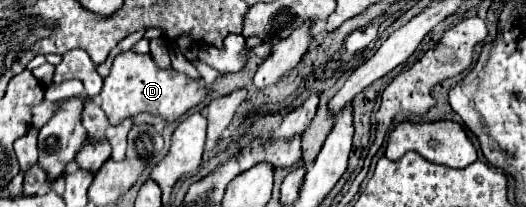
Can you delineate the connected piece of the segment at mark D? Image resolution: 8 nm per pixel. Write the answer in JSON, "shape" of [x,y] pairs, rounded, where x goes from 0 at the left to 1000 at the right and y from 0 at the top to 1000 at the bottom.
{"shape":[[[253,242],[230,251],[211,329],[211,357],[196,396],[196,435],[188,454],[192,473],[192,522],[211,580],[211,599],[226,599],[241,560],[260,560],[268,541],[287,541],[310,560],[317,589],[337,580],[348,560],[356,531],[371,522],[375,502],[386,493],[394,464],[394,435],[386,406],[363,386],[359,367],[321,329],[321,338],[302,338],[291,300],[287,271],[257,261]]]}

